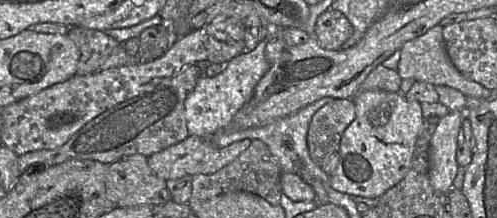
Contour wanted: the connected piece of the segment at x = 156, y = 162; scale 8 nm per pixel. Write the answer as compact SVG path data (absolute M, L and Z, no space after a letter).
M189 135L184 140L148 156L147 163L155 175L165 181L184 176L213 174L237 158L239 154L250 146L251 141L246 138L223 148L218 148L214 145L211 138Z

